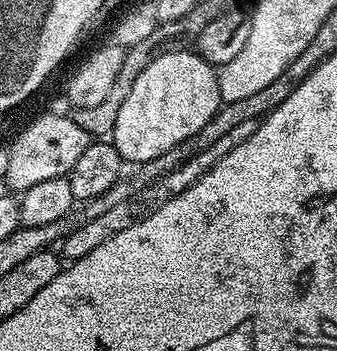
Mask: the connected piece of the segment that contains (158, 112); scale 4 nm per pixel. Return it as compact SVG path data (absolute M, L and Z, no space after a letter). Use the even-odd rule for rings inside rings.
M194 50L163 52L132 82L112 133L112 143L123 161L137 166L160 158L172 146L198 135L198 131L218 113L224 101L218 86L215 65Z

